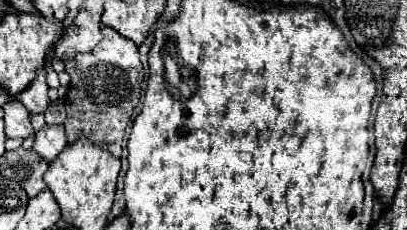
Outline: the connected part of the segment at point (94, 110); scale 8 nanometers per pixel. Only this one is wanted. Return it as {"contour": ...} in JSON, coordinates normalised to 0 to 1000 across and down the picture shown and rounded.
{"contour":[[[251,117],[256,170],[216,230],[187,230],[157,265],[157,309],[172,326],[172,378],[162,413],[162,596],[167,622],[192,613],[201,587],[226,622],[265,622],[270,665],[295,683],[305,561],[319,535],[334,448],[349,404],[349,274],[339,248],[339,196],[290,152],[270,117]]]}

